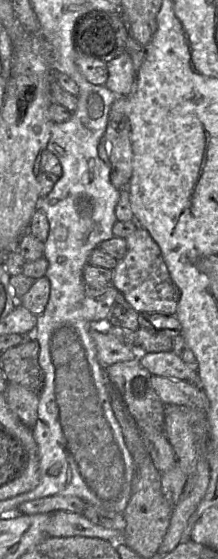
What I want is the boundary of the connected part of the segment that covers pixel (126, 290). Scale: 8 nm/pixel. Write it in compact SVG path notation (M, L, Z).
M139 225L125 240L127 251L113 269L111 284L138 313L176 315L179 290L172 281L158 244L148 231Z

